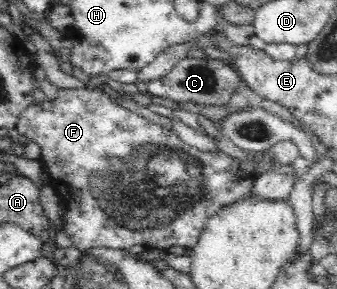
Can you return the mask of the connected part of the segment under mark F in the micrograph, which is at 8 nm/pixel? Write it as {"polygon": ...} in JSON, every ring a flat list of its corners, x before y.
{"polygon":[[87,87,80,89,59,89,57,99,49,101,45,99,42,104,35,102,31,103,27,108,19,115,16,129,21,134,25,134,29,140,37,142,41,147,41,155,39,157,40,168,43,172,47,172,50,186,52,186,55,192,58,194,61,202,67,208,68,223,66,224,67,237,71,241,71,248,75,248,81,252,89,251,93,248,111,248,119,249,121,251,128,249,135,245,143,245,147,249,161,249,166,251,173,246,183,247,184,249,191,249,197,246,200,234,205,229,207,220,219,212,221,206,227,206,231,202,237,202,237,200,243,200,247,196,251,196,252,190,255,184,255,179,261,174,259,161,266,161,271,159,275,161,274,154,270,150,263,150,263,152,250,152,251,156,247,160,239,160,229,156,227,152,221,152,218,147,215,150,202,151,195,147,191,147,181,141,177,137,175,131,166,129,165,127,145,119,136,113,133,113,119,104,115,103,107,93,104,93,100,88]]}

